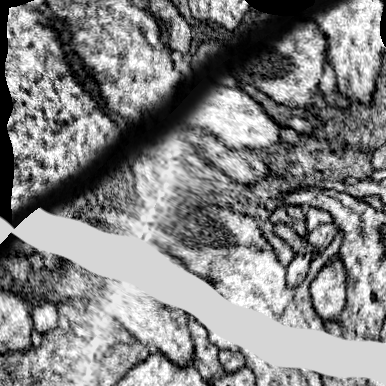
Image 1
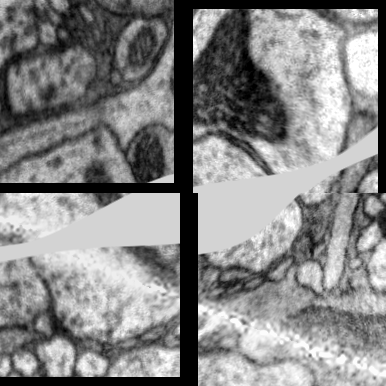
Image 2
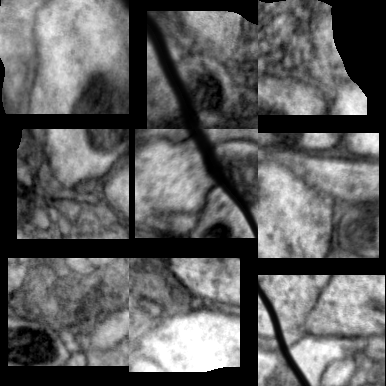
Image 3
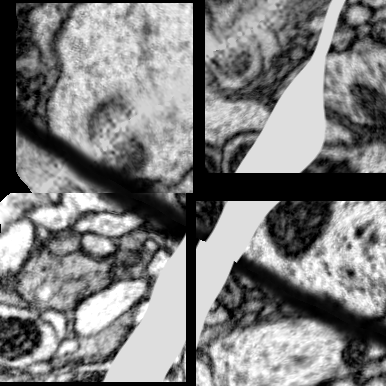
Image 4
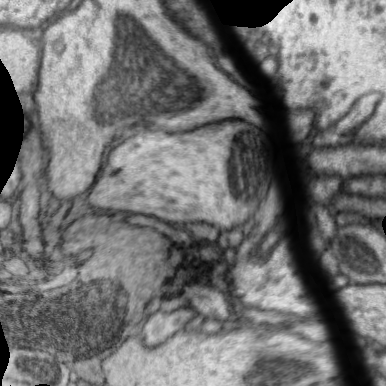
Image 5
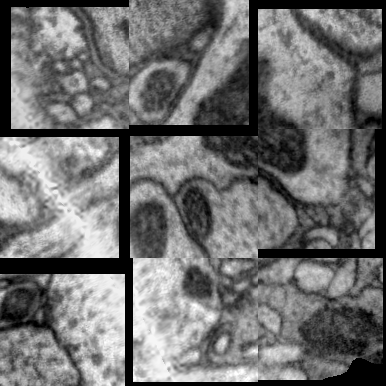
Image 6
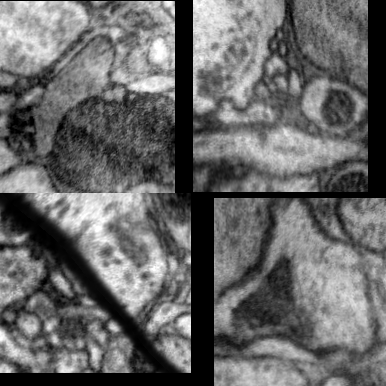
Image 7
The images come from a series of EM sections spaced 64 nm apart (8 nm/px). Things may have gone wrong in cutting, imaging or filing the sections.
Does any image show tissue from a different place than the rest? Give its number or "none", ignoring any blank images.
1

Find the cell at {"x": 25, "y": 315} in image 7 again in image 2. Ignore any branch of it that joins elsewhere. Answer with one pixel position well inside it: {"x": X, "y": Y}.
{"x": 25, "y": 362}

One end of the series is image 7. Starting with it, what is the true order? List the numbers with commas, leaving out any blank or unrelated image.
7, 5, 2, 6, 3, 4

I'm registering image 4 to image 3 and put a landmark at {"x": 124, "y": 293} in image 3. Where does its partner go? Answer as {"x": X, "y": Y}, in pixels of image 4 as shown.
{"x": 141, "y": 260}

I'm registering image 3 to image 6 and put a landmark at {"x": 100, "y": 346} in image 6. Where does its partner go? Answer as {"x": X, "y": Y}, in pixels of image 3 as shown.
{"x": 286, "y": 291}

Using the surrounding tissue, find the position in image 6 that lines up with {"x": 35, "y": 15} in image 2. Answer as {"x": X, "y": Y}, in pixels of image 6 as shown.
{"x": 59, "y": 106}

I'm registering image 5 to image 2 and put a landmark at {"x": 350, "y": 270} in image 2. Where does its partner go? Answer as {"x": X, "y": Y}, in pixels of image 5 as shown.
{"x": 28, "y": 275}

